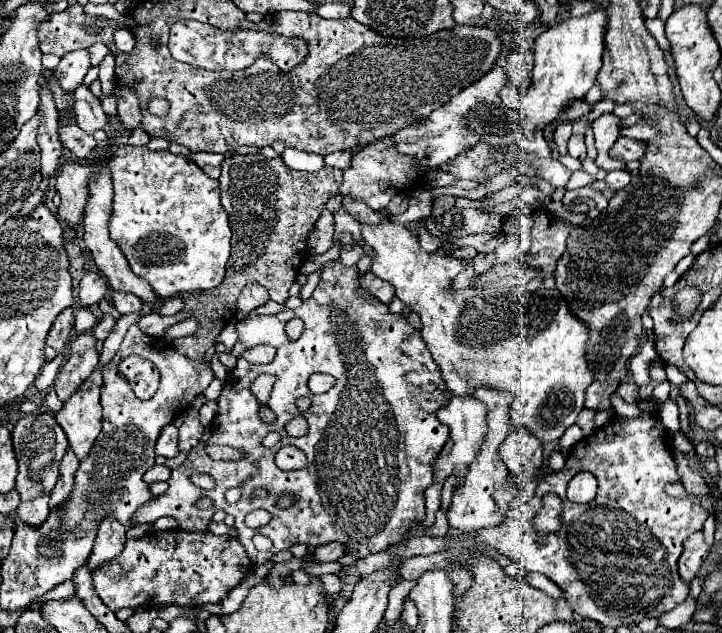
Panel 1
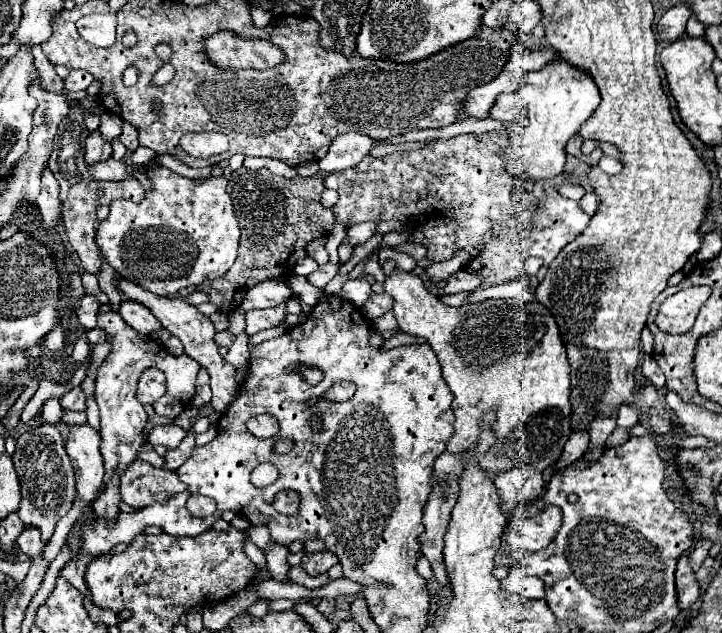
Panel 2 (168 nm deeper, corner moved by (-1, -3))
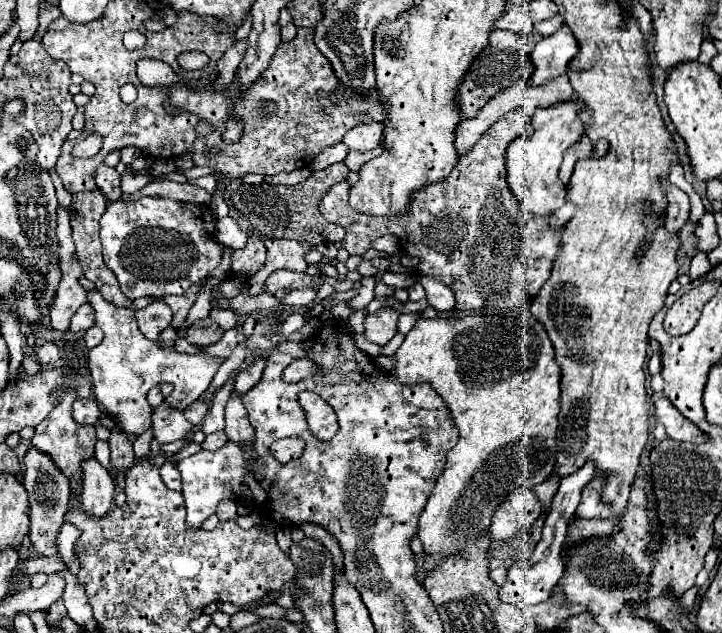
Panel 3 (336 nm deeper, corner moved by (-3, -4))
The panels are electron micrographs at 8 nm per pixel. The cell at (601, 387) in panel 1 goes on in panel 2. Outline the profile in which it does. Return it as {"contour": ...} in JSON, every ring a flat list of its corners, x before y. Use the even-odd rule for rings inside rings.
{"contour":[[577,430,575,434,571,434,571,438,567,440,567,444,563,448,561,458,555,464,555,472,563,470,563,468,567,468,571,464,575,464,583,456,583,452,587,450,587,446,589,446,589,436,587,434,583,434,581,430]]}

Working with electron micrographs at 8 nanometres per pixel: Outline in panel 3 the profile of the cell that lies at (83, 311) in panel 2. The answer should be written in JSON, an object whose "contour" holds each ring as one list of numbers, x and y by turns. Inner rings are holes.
{"contour":[[85,303,79,307,79,311,71,317,71,325,69,331,79,333,79,331,87,331,89,327,95,325,95,311,91,307,91,303]]}

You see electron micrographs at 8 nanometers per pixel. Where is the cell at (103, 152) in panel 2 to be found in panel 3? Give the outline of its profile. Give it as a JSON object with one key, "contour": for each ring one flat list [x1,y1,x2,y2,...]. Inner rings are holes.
{"contour":[[101,163,95,171,95,181,97,181,97,187,105,193,105,197,109,201,117,201,119,195,121,195,121,187,119,187,119,173,109,167,107,163]]}

